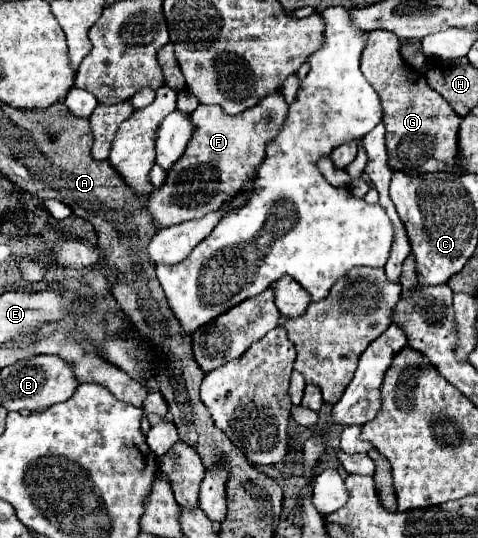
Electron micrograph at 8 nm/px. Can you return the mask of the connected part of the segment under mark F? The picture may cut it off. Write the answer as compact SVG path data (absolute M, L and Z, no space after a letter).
M282 92L264 96L264 100L254 108L236 116L228 116L218 106L200 104L192 112L196 132L184 156L168 170L164 186L154 190L148 200L148 210L158 228L202 218L230 202L246 182L254 180L256 168L264 160L266 144L278 134L286 112L288 104Z

